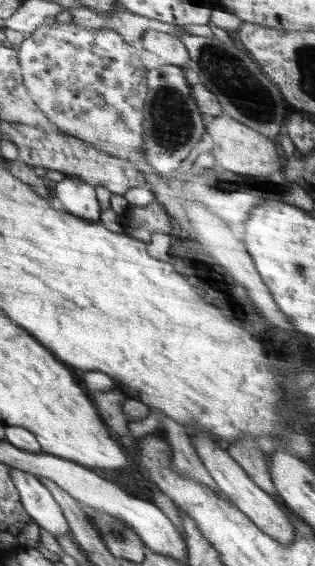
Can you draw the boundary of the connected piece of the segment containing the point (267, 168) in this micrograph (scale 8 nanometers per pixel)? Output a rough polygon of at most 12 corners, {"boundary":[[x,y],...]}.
{"boundary":[[204,83],[196,102],[214,119],[210,153],[238,174],[271,175],[280,168],[276,144],[223,114]]}

